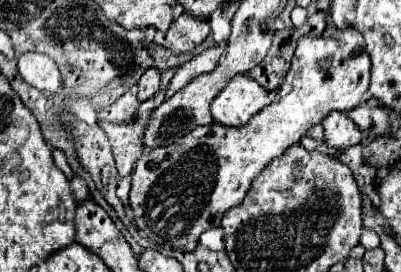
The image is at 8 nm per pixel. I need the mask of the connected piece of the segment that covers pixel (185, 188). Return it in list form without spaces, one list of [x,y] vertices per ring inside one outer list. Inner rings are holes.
[[[355,29],[335,31],[331,37],[301,37],[289,73],[285,75],[283,85],[277,89],[277,95],[267,109],[261,109],[249,123],[243,127],[225,127],[221,123],[211,123],[207,127],[195,127],[191,133],[179,141],[163,147],[155,147],[141,155],[133,169],[133,183],[129,193],[129,205],[133,211],[135,227],[141,237],[151,239],[155,245],[181,249],[189,241],[199,241],[199,235],[211,227],[219,227],[223,215],[239,205],[247,191],[251,189],[253,179],[277,157],[285,153],[293,143],[297,143],[307,129],[321,123],[331,111],[351,111],[361,105],[369,87],[369,55],[365,53],[363,37]]]

